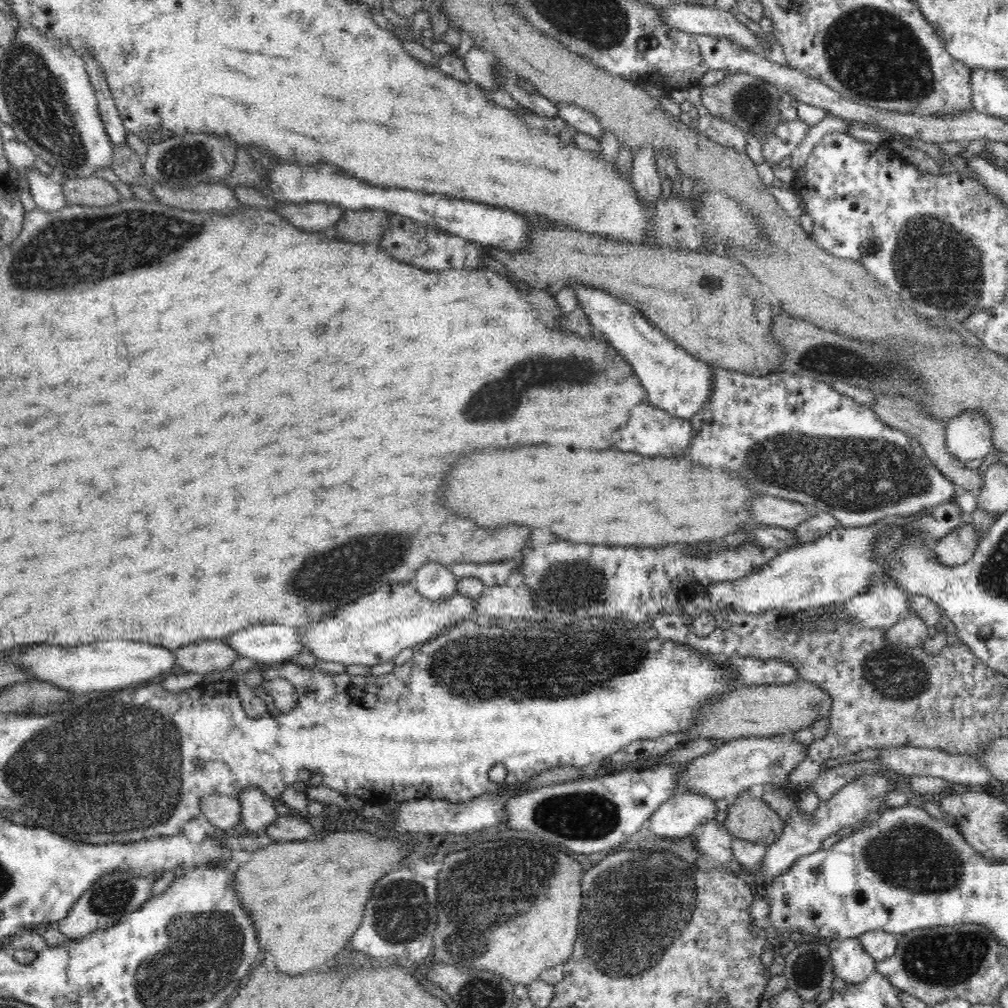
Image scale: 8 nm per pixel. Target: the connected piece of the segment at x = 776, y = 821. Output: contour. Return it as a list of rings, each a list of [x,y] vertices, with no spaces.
[[[749,789],[740,792],[734,800],[730,801],[727,816],[724,818],[724,825],[735,838],[750,840],[752,842],[761,840],[770,845],[782,834],[784,822],[780,820],[778,814],[772,810],[762,797],[750,795],[748,793]]]

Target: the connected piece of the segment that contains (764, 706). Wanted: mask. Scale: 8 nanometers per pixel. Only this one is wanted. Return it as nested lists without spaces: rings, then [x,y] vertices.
[[[798,680],[782,685],[749,685],[733,686],[722,694],[706,698],[698,708],[694,724],[688,724],[682,734],[692,739],[708,739],[716,744],[748,737],[772,737],[781,730],[792,730],[797,733],[809,727],[818,717],[829,716],[832,697],[818,685]]]

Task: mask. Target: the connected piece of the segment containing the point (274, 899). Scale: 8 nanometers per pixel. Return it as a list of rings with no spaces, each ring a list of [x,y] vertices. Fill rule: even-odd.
[[[335,831],[330,833],[324,839],[314,840],[308,839],[305,841],[294,841],[294,842],[272,842],[258,850],[254,850],[250,854],[250,858],[242,866],[237,865],[234,872],[234,880],[232,880],[232,889],[240,901],[240,907],[246,911],[246,915],[250,917],[254,929],[256,929],[256,937],[258,937],[258,945],[261,948],[261,955],[267,955],[268,957],[273,956],[273,964],[276,970],[286,975],[300,975],[304,974],[304,970],[310,970],[314,968],[316,970],[321,964],[324,964],[336,956],[338,950],[344,948],[344,944],[348,942],[348,938],[358,930],[360,922],[362,922],[362,916],[364,916],[364,904],[366,900],[370,900],[370,890],[372,886],[376,884],[376,880],[380,876],[384,876],[386,872],[394,870],[398,865],[398,862],[406,856],[406,847],[400,843],[398,839],[384,838],[382,840],[378,837],[370,835],[368,832],[358,831]]]

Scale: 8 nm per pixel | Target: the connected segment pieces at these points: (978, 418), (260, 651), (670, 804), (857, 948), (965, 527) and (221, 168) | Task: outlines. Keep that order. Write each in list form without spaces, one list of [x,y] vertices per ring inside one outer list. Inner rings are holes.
[[[970,411],[946,426],[946,451],[968,465],[978,464],[992,448],[992,425],[982,413]]]
[[[284,624],[254,625],[235,632],[226,641],[239,656],[257,664],[282,666],[305,650],[299,627]]]
[[[684,793],[683,795],[675,794],[666,802],[662,802],[661,806],[651,814],[648,818],[648,831],[660,838],[682,838],[682,836],[690,835],[695,832],[706,820],[715,818],[716,800],[710,799],[706,795],[700,793]]]
[[[858,937],[827,943],[834,977],[840,978],[845,984],[855,985],[874,974],[877,961],[864,951]]]
[[[971,522],[960,524],[960,527],[935,542],[934,552],[938,561],[948,567],[969,563],[983,535]]]
[[[185,134],[172,137],[149,145],[148,152],[143,156],[143,172],[145,177],[156,181],[158,186],[170,190],[178,188],[196,188],[202,184],[223,184],[234,170],[236,146],[228,138],[208,136],[208,134]]]

